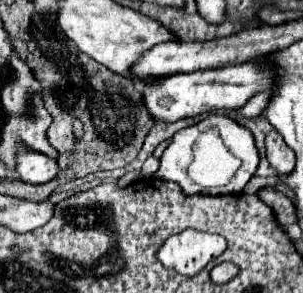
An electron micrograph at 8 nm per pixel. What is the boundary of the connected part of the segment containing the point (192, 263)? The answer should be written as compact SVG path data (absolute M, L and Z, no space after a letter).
M185 229L183 233L169 237L157 257L165 267L173 267L181 275L195 275L209 261L217 259L225 247L227 241L221 235Z

